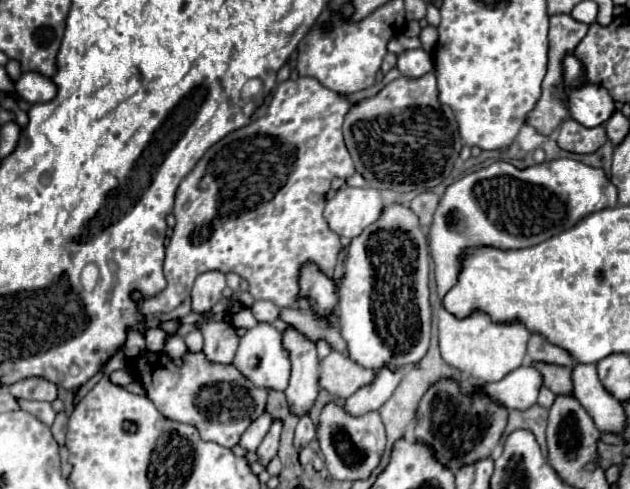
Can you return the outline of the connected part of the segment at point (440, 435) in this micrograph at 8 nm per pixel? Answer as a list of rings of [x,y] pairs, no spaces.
[[[445,380],[431,386],[423,396],[417,410],[415,440],[429,446],[439,464],[449,470],[459,470],[467,464],[489,458],[499,444],[505,426],[507,410],[493,406],[493,402],[485,402],[485,398],[461,398],[461,394],[457,394],[457,382]]]

